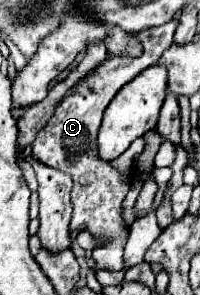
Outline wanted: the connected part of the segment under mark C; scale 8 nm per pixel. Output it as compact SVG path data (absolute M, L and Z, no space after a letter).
M172 20L160 28L148 28L148 32L140 32L140 42L144 44L144 52L136 60L106 60L96 68L96 76L92 80L80 80L80 88L76 92L70 92L58 106L54 116L48 120L48 124L38 132L34 144L32 144L32 158L36 158L42 164L48 164L50 168L56 168L60 172L66 172L72 176L72 206L74 206L74 228L80 224L86 224L88 232L92 232L98 238L108 238L110 242L94 248L92 258L96 262L94 272L100 270L122 270L122 252L124 244L128 240L128 228L122 222L120 208L122 202L130 190L132 174L120 176L118 170L112 168L110 162L96 160L96 132L102 122L102 114L110 100L116 96L116 92L136 78L142 70L154 66L162 52L172 46L172 36L176 30L178 20Z

